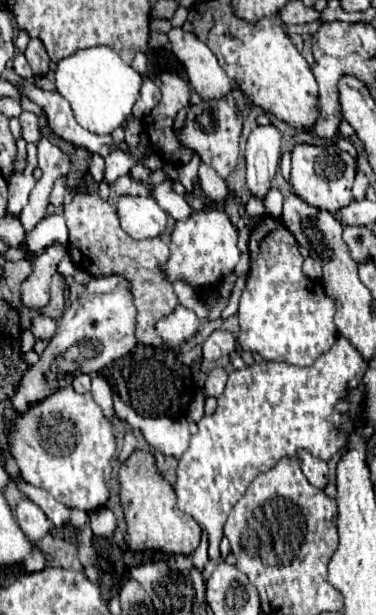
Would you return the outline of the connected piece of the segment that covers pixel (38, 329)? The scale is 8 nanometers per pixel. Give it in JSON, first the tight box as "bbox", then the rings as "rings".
{"bbox":[30,314,56,340],"rings":[[[38,314],[32,318],[30,330],[38,340],[50,340],[56,334],[56,320],[46,316],[46,314]]]}

